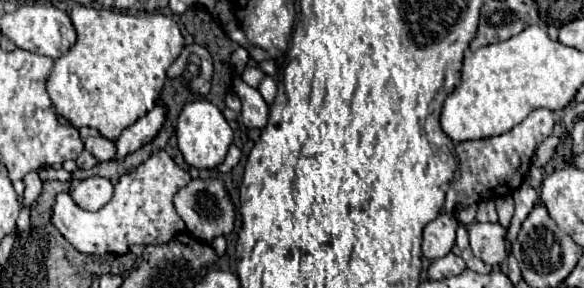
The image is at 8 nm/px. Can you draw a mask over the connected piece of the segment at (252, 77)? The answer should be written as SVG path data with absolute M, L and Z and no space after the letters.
M246 67L241 75L241 79L244 79L250 87L258 87L262 77L264 77L264 71L258 69L258 67Z

